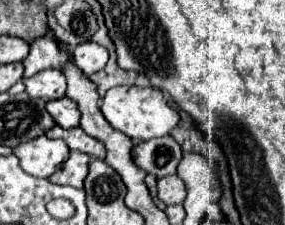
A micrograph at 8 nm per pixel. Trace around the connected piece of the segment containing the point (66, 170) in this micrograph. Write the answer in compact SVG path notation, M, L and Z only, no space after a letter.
M71 150L67 162L49 180L55 184L67 184L73 188L83 188L83 180L87 178L87 172L89 172L89 160L91 158L87 154Z

